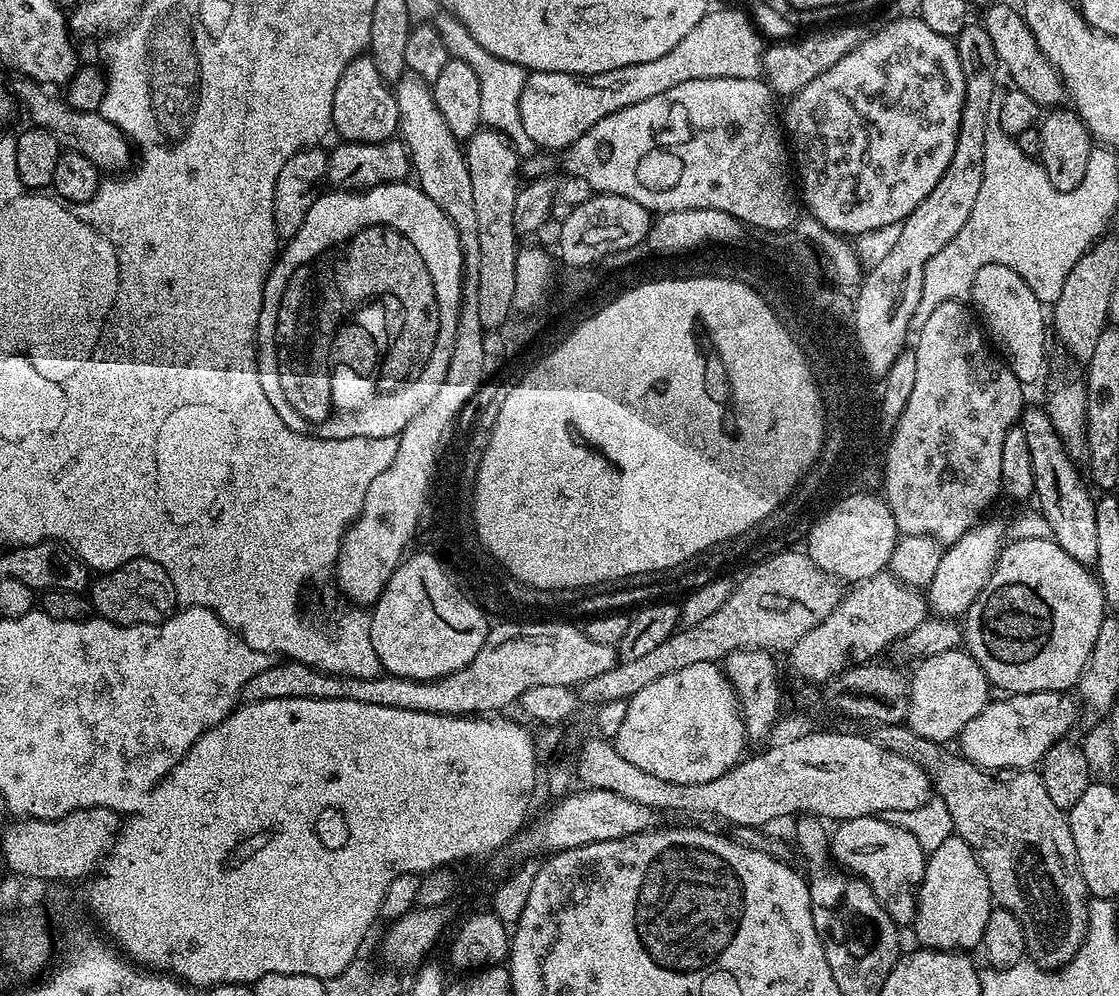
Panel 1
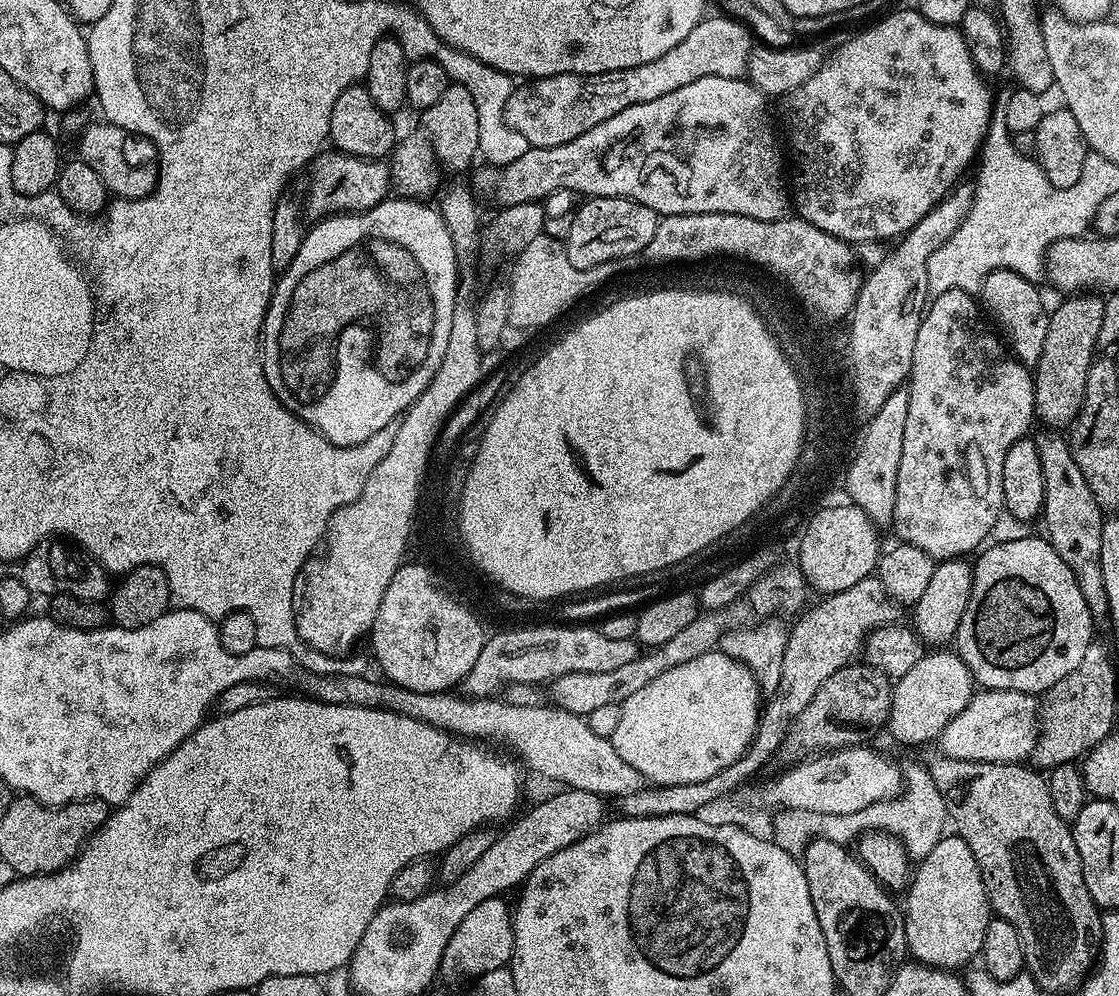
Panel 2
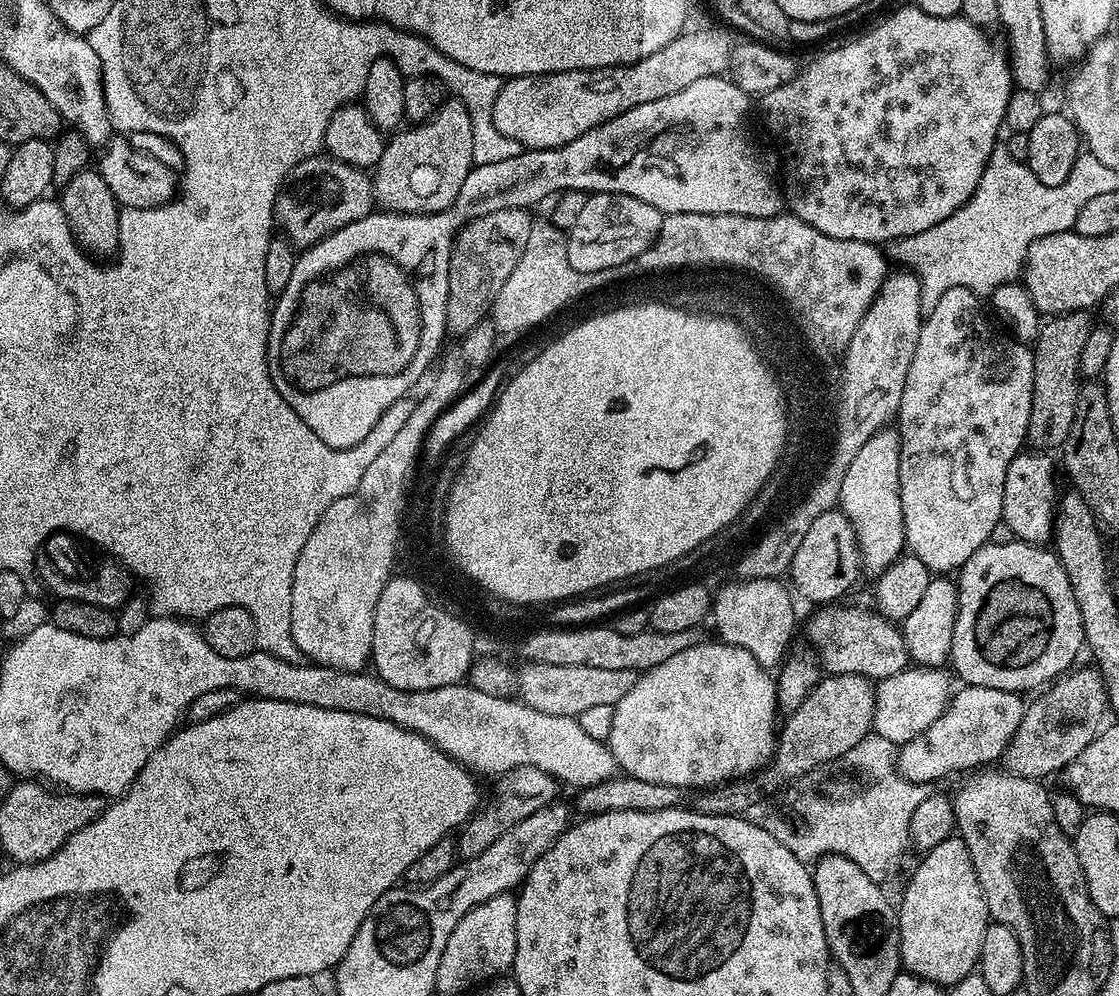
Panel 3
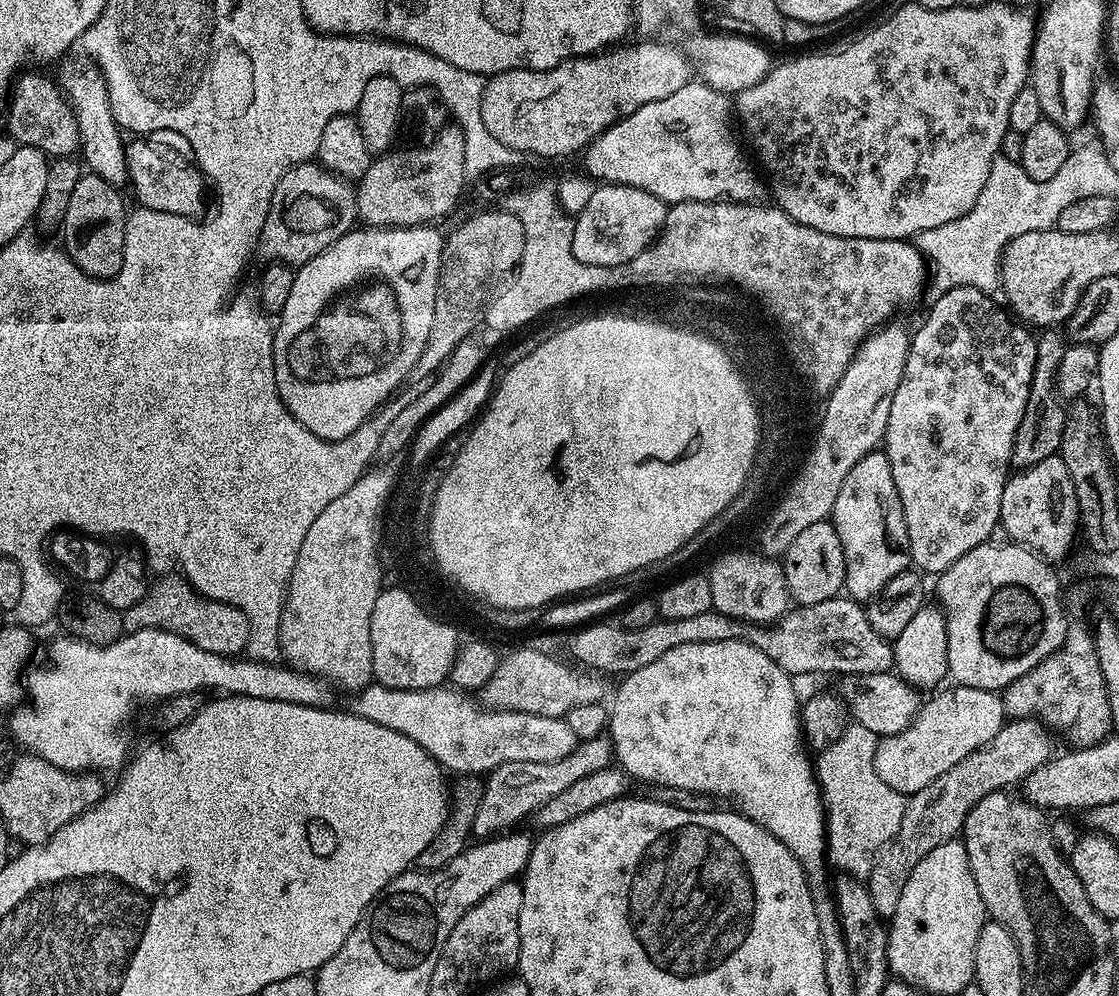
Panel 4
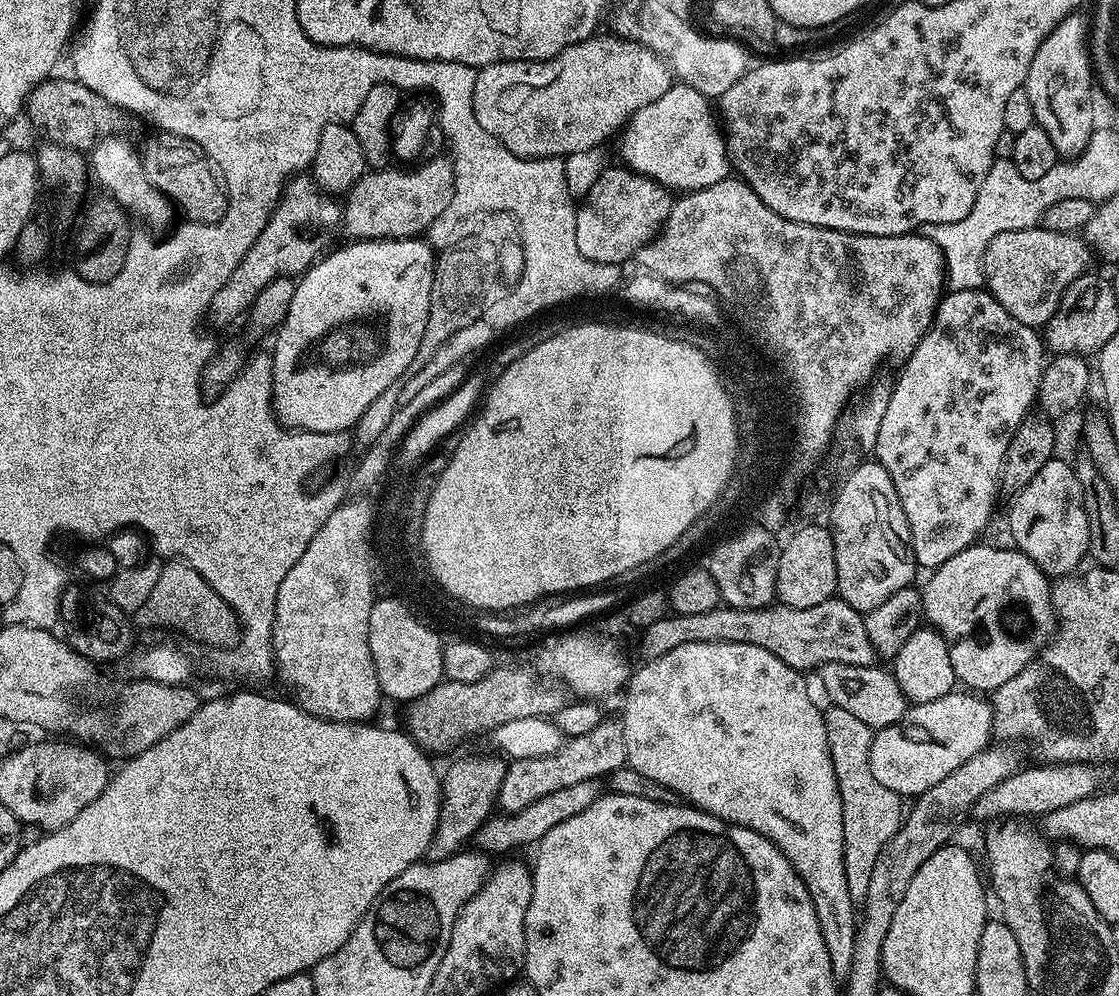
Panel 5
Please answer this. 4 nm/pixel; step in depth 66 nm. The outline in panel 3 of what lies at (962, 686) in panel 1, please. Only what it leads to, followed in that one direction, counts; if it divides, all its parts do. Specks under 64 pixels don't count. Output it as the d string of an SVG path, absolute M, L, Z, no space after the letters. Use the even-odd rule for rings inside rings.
M909 666L879 681L876 684L876 709L872 723L875 735L886 738L893 746L899 746L918 738L918 734L934 726L954 695L953 677L948 677L946 673L944 668Z

